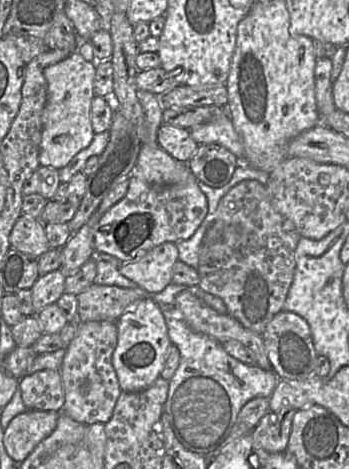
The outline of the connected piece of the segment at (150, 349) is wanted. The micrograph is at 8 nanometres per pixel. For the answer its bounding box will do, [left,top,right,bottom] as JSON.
[112,297,172,392]

